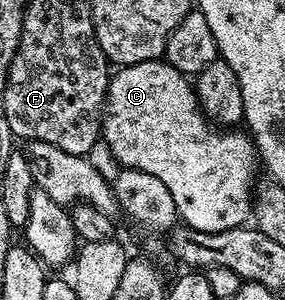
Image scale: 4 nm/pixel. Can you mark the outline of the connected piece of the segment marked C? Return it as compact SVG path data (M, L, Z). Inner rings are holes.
M162 59L119 66L111 74L101 138L123 168L140 169L164 181L168 193L172 193L172 201L178 203L178 218L185 226L204 233L216 233L243 226L251 218L252 188L256 183L254 170L259 170L260 160L253 138L245 130L238 130L242 129L215 130L198 102L195 84L180 73L180 69Z

